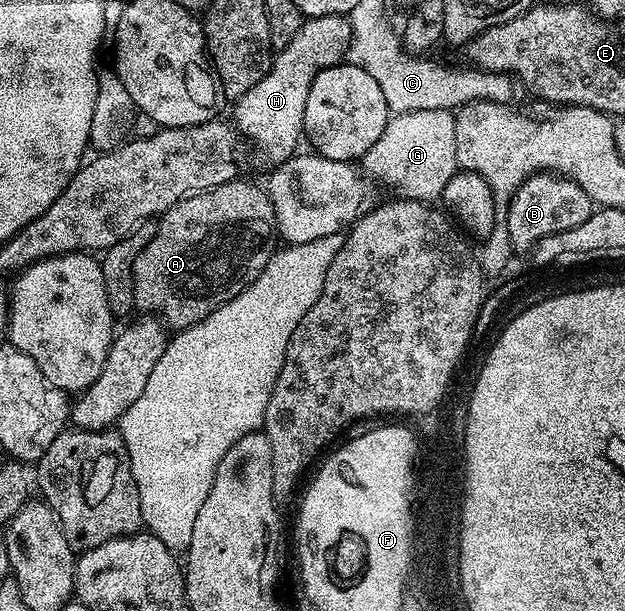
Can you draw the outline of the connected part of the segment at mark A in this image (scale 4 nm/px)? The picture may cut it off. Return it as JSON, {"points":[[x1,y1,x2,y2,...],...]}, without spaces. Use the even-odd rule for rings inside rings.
{"points":[[243,177,178,201,159,216,150,245,146,245,146,249,138,253,138,261,134,261,135,310,159,319,173,332,185,331,201,323,214,313,214,309,238,297,238,293,256,280,266,261,270,261,277,250,277,235,274,207,268,200,267,190,261,184,259,187,256,183,247,183]]}

